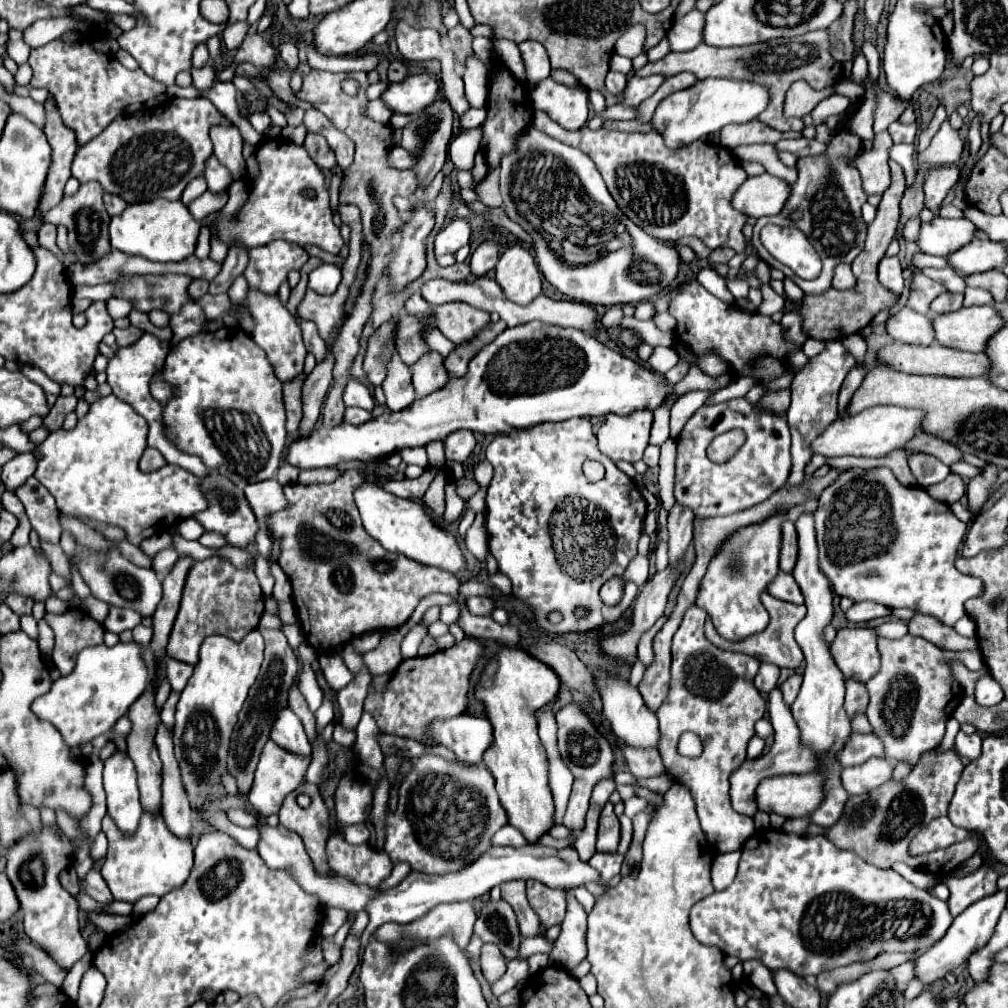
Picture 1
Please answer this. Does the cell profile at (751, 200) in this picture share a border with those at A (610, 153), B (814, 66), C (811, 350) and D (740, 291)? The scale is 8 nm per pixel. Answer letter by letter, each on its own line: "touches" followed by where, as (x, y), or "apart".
A: touches (732, 197)
B: apart
C: apart
D: apart

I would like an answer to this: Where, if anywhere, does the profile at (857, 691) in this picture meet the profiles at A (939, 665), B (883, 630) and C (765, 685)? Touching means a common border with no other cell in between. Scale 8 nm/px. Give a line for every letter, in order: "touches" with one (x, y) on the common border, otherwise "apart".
A: touches (867, 697)
B: apart
C: apart

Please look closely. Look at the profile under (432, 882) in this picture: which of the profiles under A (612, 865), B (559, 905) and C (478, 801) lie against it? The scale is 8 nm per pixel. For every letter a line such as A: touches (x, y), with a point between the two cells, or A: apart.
A: touches (597, 871)
B: touches (545, 884)
C: touches (451, 870)

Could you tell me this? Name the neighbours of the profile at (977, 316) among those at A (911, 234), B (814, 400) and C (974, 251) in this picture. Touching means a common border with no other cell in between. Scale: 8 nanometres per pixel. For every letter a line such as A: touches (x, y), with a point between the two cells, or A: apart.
A: apart
B: apart
C: apart

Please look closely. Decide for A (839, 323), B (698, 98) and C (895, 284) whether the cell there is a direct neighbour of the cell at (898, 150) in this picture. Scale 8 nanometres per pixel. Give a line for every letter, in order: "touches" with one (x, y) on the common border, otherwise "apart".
A: touches (902, 168)
B: apart
C: apart

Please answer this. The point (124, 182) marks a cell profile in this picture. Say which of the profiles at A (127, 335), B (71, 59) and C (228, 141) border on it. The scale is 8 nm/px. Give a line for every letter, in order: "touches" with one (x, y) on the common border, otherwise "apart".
A: apart
B: touches (103, 130)
C: touches (210, 137)

